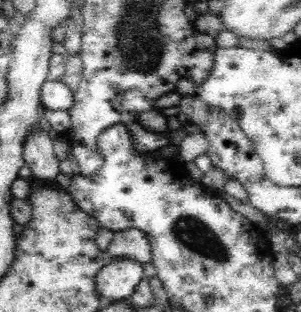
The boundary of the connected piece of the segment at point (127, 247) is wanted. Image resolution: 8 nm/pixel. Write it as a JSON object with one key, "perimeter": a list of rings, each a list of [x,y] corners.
{"perimeter":[[[137,228],[115,232],[106,252],[113,260],[137,261],[143,266],[152,262],[149,238]]]}

